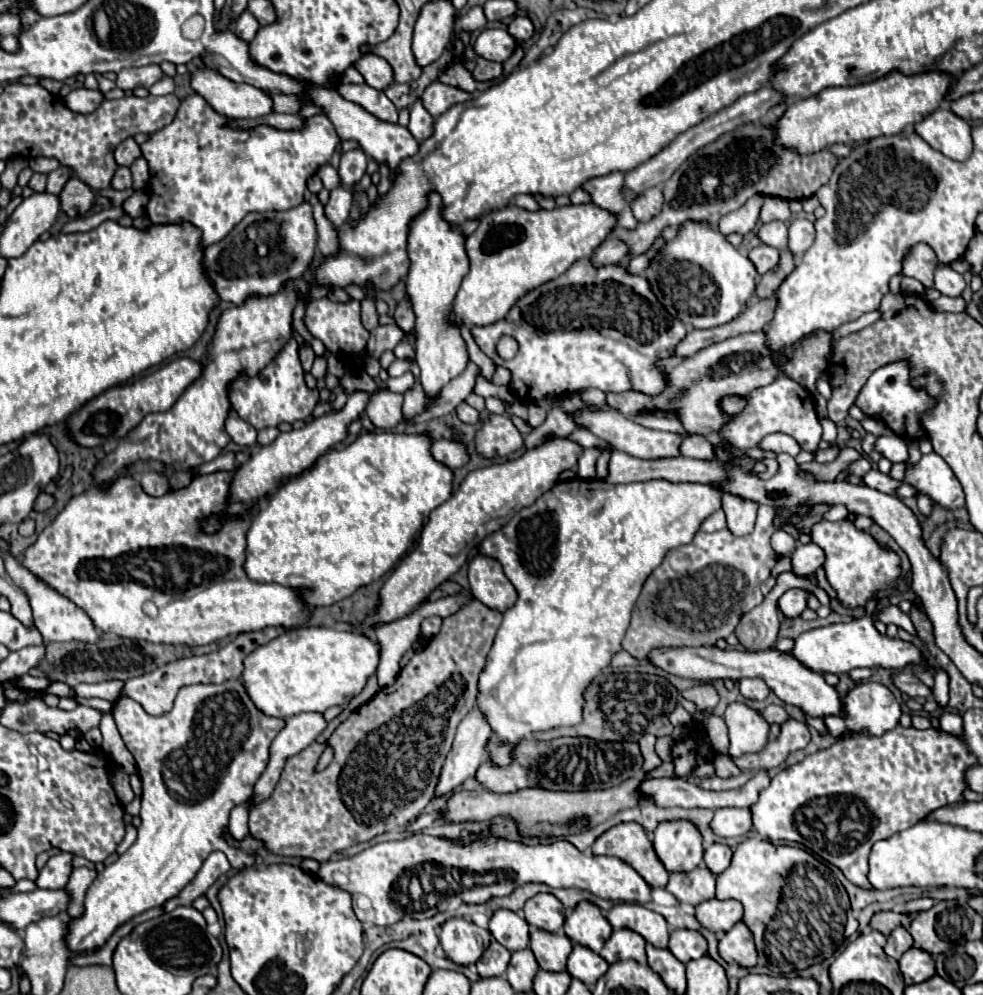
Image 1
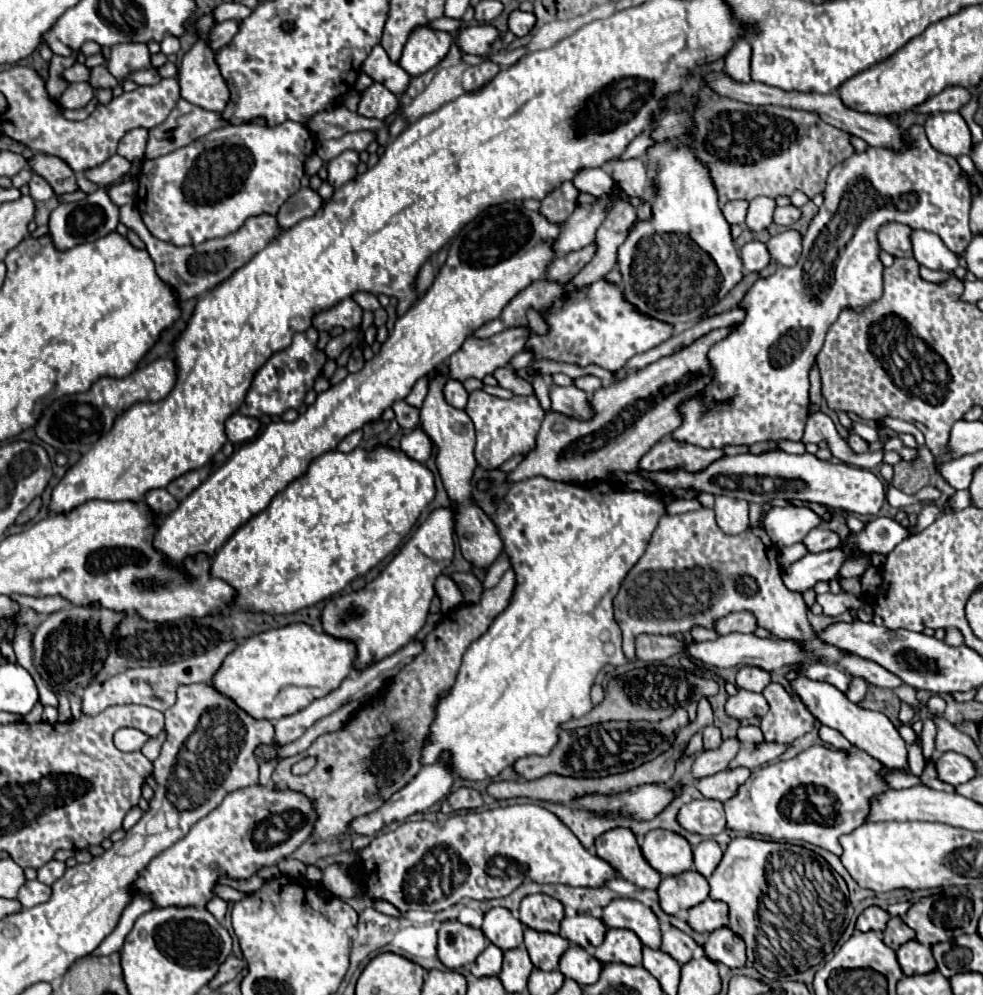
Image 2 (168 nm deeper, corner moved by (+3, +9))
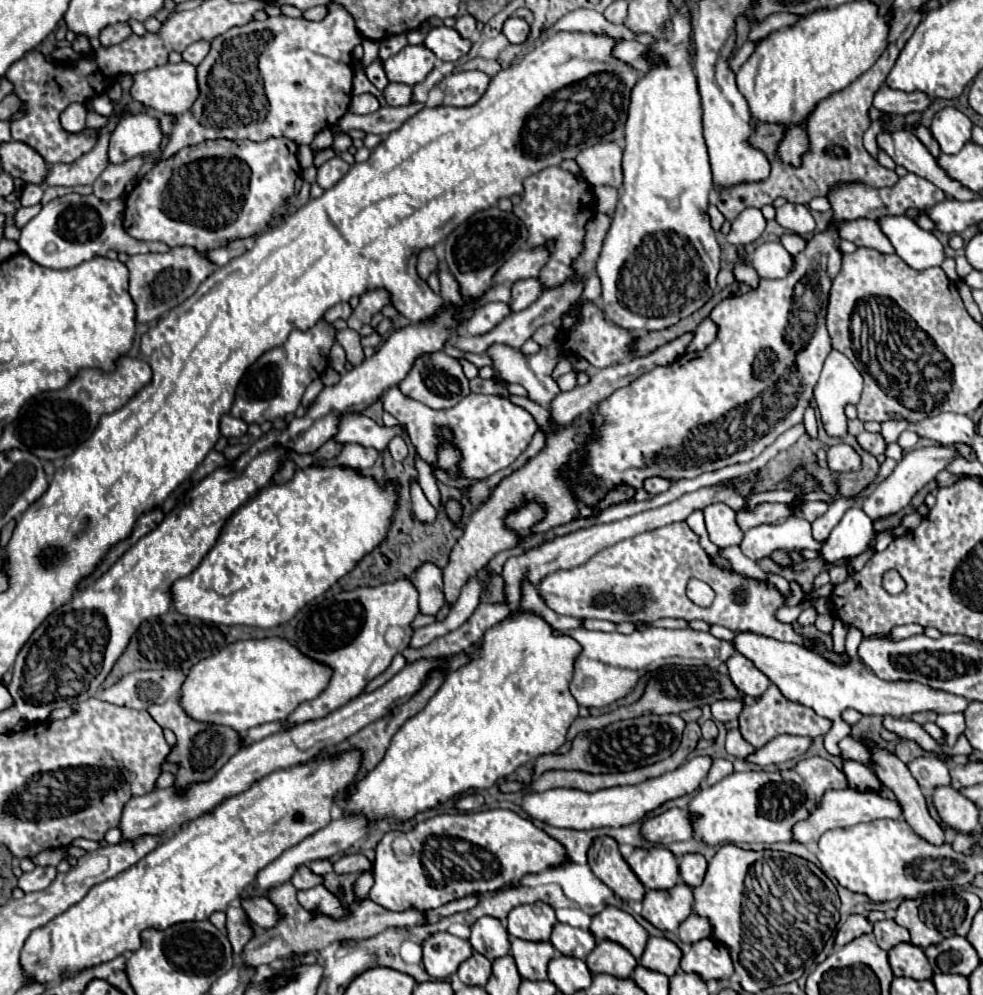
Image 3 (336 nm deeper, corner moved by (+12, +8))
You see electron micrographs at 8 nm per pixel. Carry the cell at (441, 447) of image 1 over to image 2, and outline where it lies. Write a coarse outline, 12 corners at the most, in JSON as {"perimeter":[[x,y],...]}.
{"perimeter":[[415,428],[401,438],[399,448],[417,462],[431,456],[429,436]]}

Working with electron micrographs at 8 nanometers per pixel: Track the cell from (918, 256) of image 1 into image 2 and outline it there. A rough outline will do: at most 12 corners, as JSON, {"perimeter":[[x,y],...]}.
{"perimeter":[[889,222],[877,242],[895,258],[913,256],[909,226]]}

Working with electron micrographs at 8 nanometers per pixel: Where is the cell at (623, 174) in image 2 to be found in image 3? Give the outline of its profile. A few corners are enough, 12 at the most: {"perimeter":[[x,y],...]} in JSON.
{"perimeter":[[592,145],[576,157],[590,185],[622,189],[622,149]]}

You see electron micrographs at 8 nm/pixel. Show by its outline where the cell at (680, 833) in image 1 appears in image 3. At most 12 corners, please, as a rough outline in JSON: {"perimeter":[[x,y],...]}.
{"perimeter":[[664,847],[626,859],[646,889],[670,889],[678,861]]}

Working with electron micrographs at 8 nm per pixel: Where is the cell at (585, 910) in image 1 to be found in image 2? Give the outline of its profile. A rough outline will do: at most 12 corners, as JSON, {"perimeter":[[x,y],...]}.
{"perimeter":[[593,916],[563,918],[561,936],[589,954],[607,926]]}

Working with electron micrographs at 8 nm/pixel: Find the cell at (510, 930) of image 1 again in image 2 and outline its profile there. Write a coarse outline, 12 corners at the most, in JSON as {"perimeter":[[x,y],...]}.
{"perimeter":[[491,908],[483,934],[503,952],[523,944],[523,924]]}

